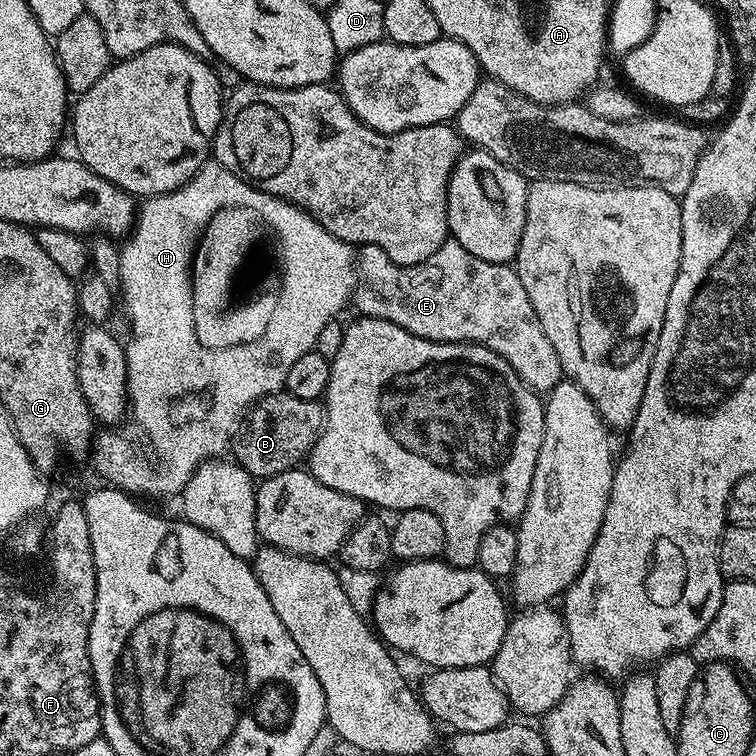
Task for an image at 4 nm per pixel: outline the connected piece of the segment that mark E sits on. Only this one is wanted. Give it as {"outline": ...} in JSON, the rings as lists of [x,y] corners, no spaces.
{"outline":[[[445,240],[437,252],[426,258],[426,262],[409,268],[386,258],[378,246],[363,245],[358,252],[354,308],[355,304],[360,316],[394,322],[394,326],[402,326],[402,330],[410,330],[410,334],[418,338],[443,344],[486,346],[502,357],[520,375],[522,382],[537,394],[554,391],[564,376],[558,354],[554,354],[554,346],[550,346],[550,338],[546,338],[546,330],[542,330],[542,322],[538,322],[538,314],[534,306],[530,306],[530,298],[526,298],[526,289],[522,287],[515,267],[511,263],[495,264],[472,256],[457,240]]]}

